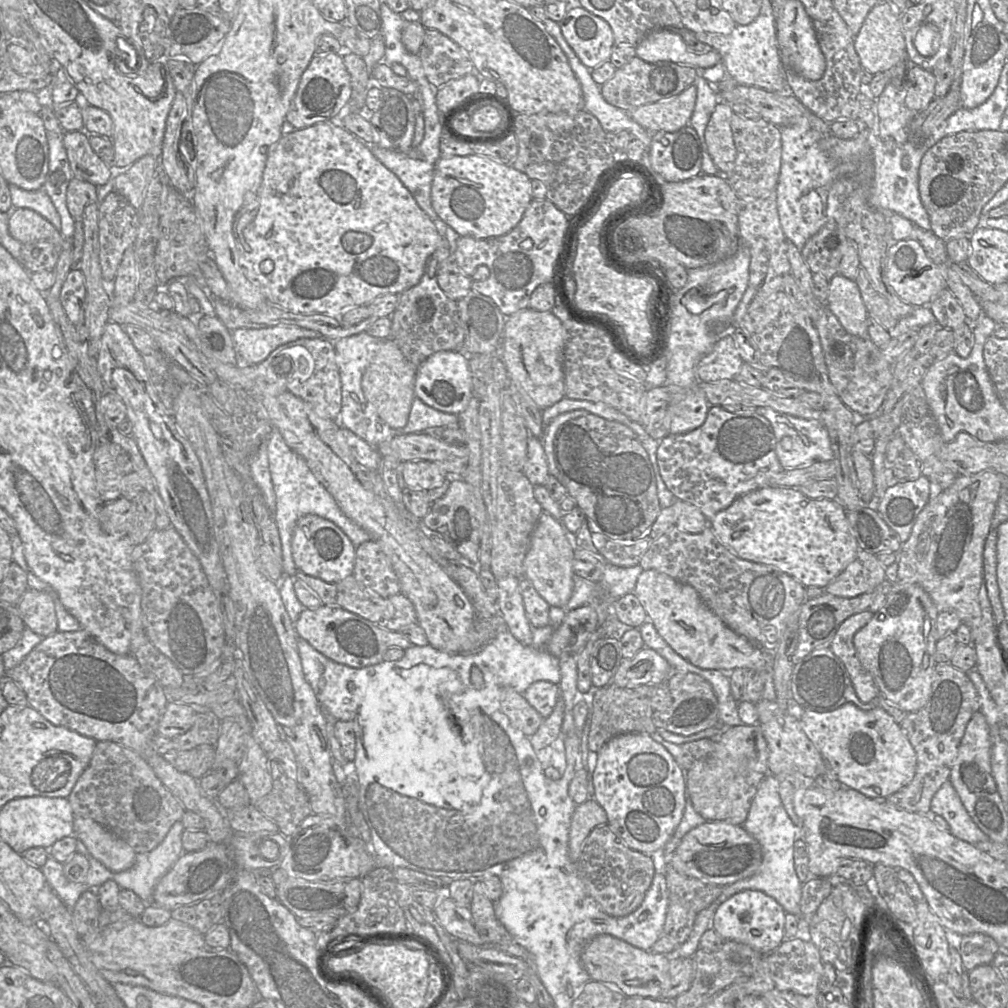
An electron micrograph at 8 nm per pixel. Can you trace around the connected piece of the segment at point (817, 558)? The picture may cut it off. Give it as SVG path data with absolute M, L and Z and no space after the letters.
M760 487L747 492L709 520L709 527L720 543L737 557L775 567L805 588L825 588L855 560L859 550L847 520L847 511L837 500L812 499L793 488Z

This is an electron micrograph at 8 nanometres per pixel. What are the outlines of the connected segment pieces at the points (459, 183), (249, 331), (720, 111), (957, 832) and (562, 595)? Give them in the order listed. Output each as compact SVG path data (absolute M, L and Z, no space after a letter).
M472 154L441 157L431 186L431 203L439 218L460 237L488 239L513 230L532 201L531 179L513 167Z
M292 324L262 328L238 328L232 331L236 364L251 366L265 361L280 345L302 338L323 338L314 330Z
M719 101L704 132L707 151L720 173L727 173L734 167L736 149L730 125L732 115L731 105Z
M950 781L934 795L930 810L947 821L949 832L955 837L973 845L990 840L973 822Z
M543 512L531 534L529 549L523 567L524 578L529 580L539 595L550 606L565 607L574 588L574 534L570 533L558 519Z

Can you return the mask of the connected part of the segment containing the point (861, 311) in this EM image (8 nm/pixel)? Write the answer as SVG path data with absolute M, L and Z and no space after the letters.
M836 274L829 280L825 306L838 318L843 328L852 335L868 337L868 311L855 280Z

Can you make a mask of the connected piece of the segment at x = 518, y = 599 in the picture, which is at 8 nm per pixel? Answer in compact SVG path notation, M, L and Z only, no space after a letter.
M509 576L496 579L496 581L499 592L496 600L498 614L502 616L508 631L517 640L525 646L531 646L532 626L525 614L519 579Z

